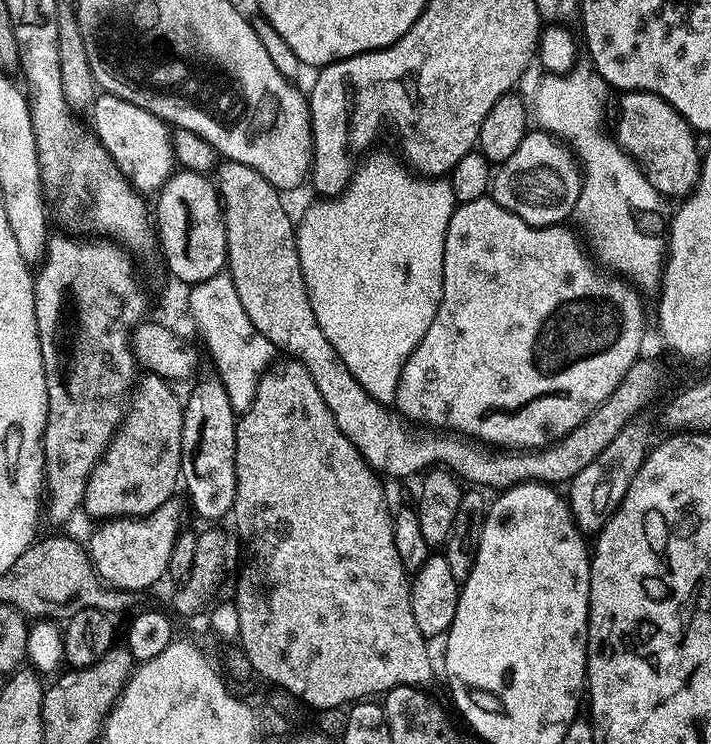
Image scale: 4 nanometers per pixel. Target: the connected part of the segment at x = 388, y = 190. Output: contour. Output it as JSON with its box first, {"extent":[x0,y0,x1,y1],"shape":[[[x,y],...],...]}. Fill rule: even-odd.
{"extent":[295,156,458,405],"shape":[[[376,156],[373,160],[365,159],[356,169],[352,183],[335,198],[324,198],[321,204],[312,204],[304,212],[304,217],[295,225],[298,258],[302,266],[304,281],[308,287],[308,297],[316,315],[318,326],[322,326],[322,334],[338,350],[338,358],[346,362],[350,374],[379,404],[391,405],[396,399],[398,382],[402,374],[402,366],[406,358],[410,358],[412,351],[422,342],[426,330],[430,330],[430,322],[434,322],[434,314],[438,314],[438,306],[442,302],[444,289],[444,247],[446,246],[446,226],[450,226],[452,212],[458,205],[452,193],[451,183],[444,178],[421,178],[410,174],[407,167],[402,166],[399,159],[391,160],[388,156]]]}

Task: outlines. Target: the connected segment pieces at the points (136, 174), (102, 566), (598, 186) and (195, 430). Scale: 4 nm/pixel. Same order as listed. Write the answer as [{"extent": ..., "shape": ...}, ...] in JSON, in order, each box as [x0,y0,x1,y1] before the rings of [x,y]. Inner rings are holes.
[{"extent":[90,94,174,194],"shape":[[[111,94],[97,95],[90,115],[91,131],[133,188],[141,194],[159,193],[174,171],[174,145],[169,125],[154,114]]]},{"extent":[86,498,180,594],"shape":[[[176,498],[167,500],[149,516],[105,519],[101,528],[93,530],[92,537],[86,540],[86,551],[92,559],[96,573],[108,587],[140,594],[143,593],[143,588],[165,579],[170,550],[174,550],[176,535],[180,531],[178,501]]]},{"extent":[534,70,666,289],"shape":[[[573,70],[567,75],[545,75],[545,80],[536,88],[536,108],[534,104],[534,120],[541,129],[552,133],[563,140],[579,158],[582,166],[582,185],[580,197],[576,203],[578,216],[584,219],[586,227],[592,234],[602,252],[603,258],[617,273],[633,281],[644,279],[645,289],[655,289],[660,283],[666,259],[666,216],[664,220],[665,201],[656,192],[654,186],[644,177],[643,170],[619,147],[611,135],[604,133],[604,91],[606,85],[603,78],[595,70],[580,72]]]},{"extent":[180,384,238,522],"shape":[[[200,384],[188,400],[183,401],[182,458],[180,478],[182,488],[192,499],[192,508],[208,522],[220,522],[231,513],[236,493],[236,421],[238,413],[231,406],[231,400],[223,385]]]}]

